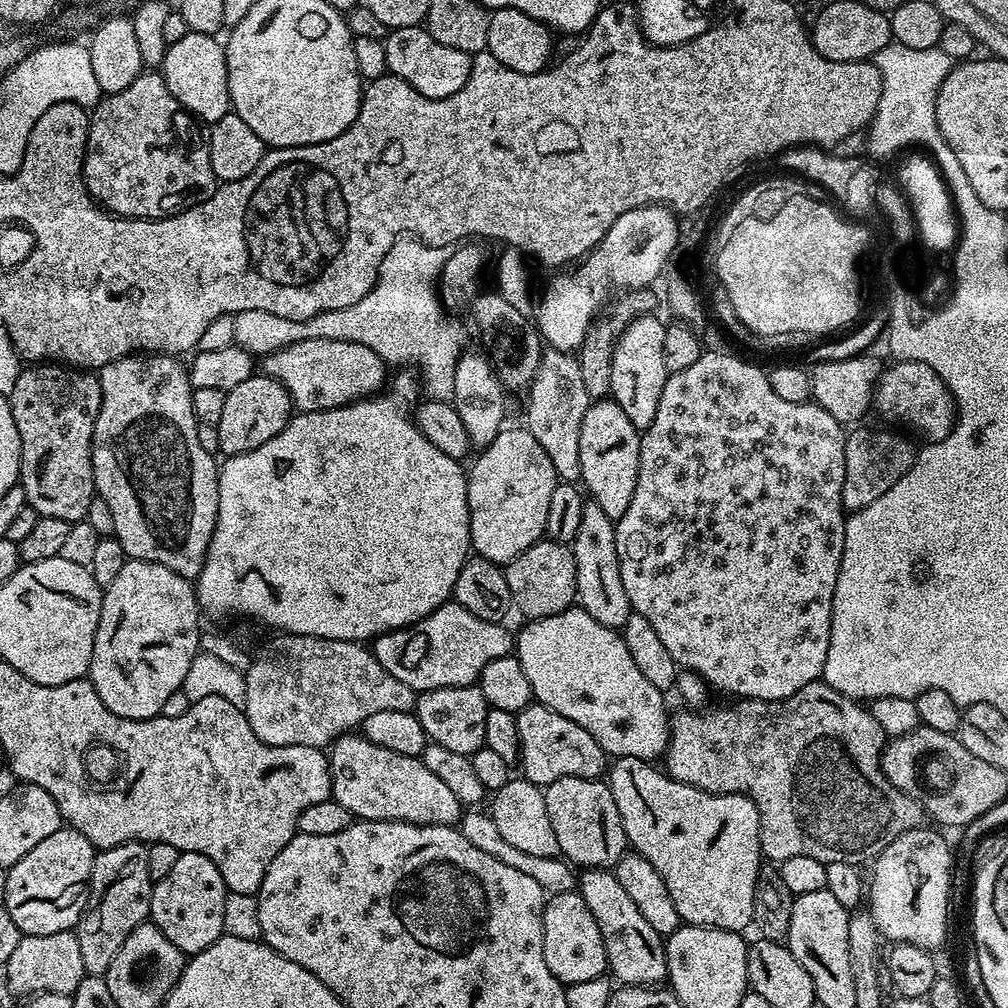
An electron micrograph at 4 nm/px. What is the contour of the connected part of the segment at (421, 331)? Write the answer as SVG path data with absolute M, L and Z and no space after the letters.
M401 238L388 253L388 257L384 259L384 267L380 270L376 285L358 302L354 302L354 306L323 312L309 320L278 318L278 314L270 314L266 310L237 312L234 319L231 315L219 316L209 322L206 330L202 330L202 338L198 345L199 351L222 350L229 347L234 341L235 347L245 348L252 353L253 357L263 358L269 352L278 352L281 348L290 346L294 342L302 342L306 338L334 338L338 342L362 342L362 346L370 346L374 354L383 358L385 365L417 364L421 374L424 375L422 388L428 391L427 395L434 400L448 400L454 390L456 360L462 351L460 328L452 321L455 319L441 307L439 299L428 300L428 284L424 281L438 277L443 264L440 258L440 248L429 248L427 244L415 238Z

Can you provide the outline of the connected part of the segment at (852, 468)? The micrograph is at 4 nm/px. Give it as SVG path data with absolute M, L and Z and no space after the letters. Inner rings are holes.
M864 426L853 427L847 433L844 442L846 466L844 467L844 481L842 482L842 502L849 513L854 513L866 506L870 506L870 502L874 502L879 496L886 494L886 490L890 490L890 486L894 486L894 482L902 479L912 469L912 464L916 461L917 449L912 448L910 441L903 440L899 436L899 434L901 435L899 431L896 431L897 433L879 432L876 428L860 427Z

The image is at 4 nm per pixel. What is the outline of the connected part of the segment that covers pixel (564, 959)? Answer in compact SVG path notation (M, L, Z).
M579 891L557 892L547 897L542 930L546 966L550 966L550 974L554 974L554 978L558 978L561 984L567 986L605 975L608 959L602 934L598 930L594 914L590 914Z

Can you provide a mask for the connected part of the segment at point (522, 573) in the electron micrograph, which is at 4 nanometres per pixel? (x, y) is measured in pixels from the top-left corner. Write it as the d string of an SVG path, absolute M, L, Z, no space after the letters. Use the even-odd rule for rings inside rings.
M542 538L534 546L522 550L522 554L518 554L518 558L503 565L503 569L506 586L510 586L512 607L517 613L520 611L528 620L541 620L547 616L565 612L577 603L575 554L569 545Z

